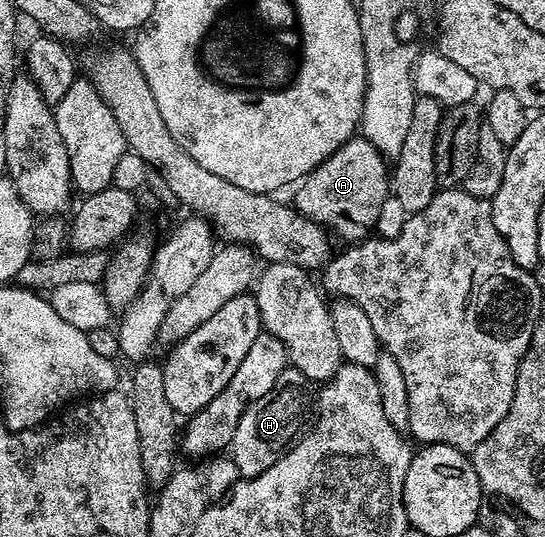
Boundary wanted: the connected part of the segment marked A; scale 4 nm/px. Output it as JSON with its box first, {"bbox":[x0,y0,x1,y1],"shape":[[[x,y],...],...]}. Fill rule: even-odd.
{"bbox":[292,137,392,245],"shape":[[[355,137],[311,171],[296,190],[292,200],[295,211],[321,223],[327,232],[347,239],[347,244],[357,245],[375,230],[380,205],[392,195],[392,171],[386,156],[378,152],[372,141]]]}

